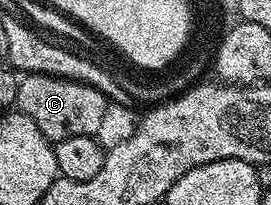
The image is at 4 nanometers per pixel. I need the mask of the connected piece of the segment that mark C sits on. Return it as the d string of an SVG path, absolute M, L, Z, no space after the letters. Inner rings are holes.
M26 73L17 83L16 108L27 115L27 119L31 119L31 123L35 123L39 131L43 131L48 141L54 143L63 139L75 139L75 135L96 137L100 119L109 104L109 98L95 87L55 75Z

